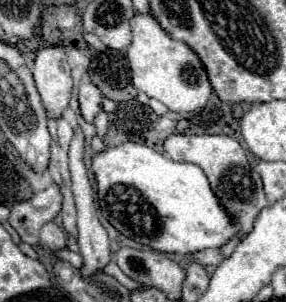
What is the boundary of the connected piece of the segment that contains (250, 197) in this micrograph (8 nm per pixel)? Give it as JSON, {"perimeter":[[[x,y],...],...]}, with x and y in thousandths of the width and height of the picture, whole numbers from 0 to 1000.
{"perimeter":[[[594,447],[573,467],[573,500],[608,526],[608,533],[657,533],[692,546],[720,586],[734,593],[734,613],[755,639],[755,652],[776,666],[776,679],[811,705],[832,712],[832,765],[860,778],[881,758],[888,725],[902,705],[937,685],[937,659],[916,626],[909,579],[874,553],[860,507],[846,480],[797,447]]]}

